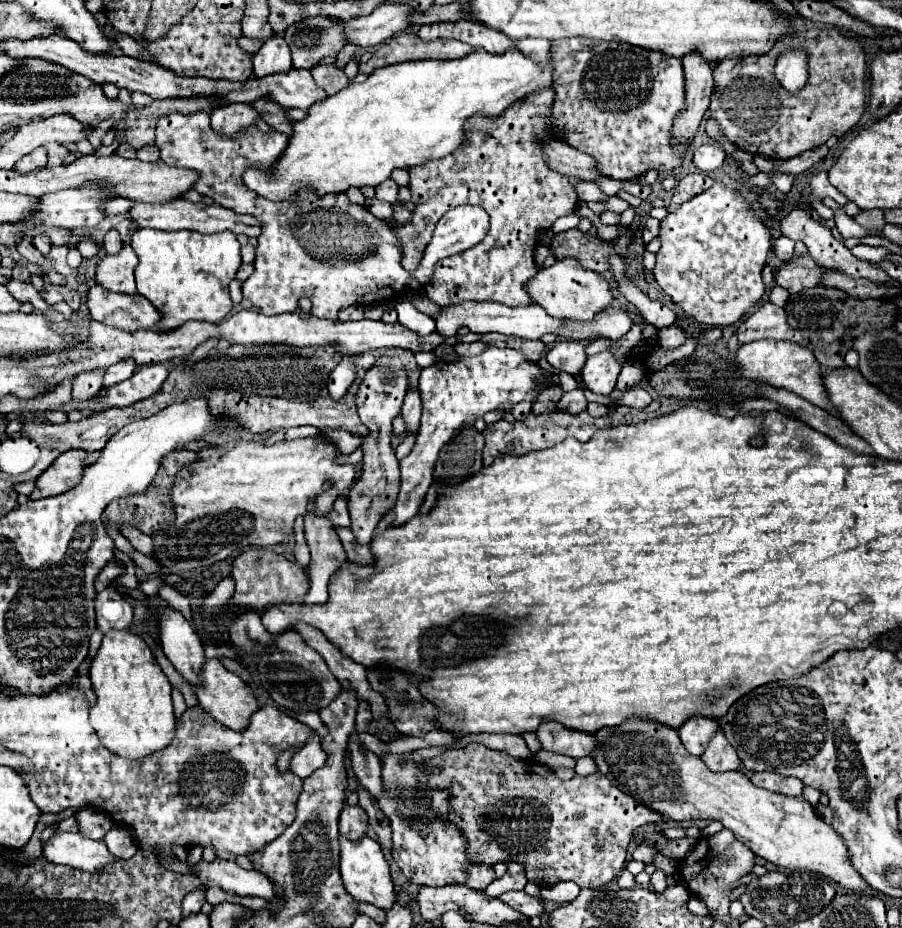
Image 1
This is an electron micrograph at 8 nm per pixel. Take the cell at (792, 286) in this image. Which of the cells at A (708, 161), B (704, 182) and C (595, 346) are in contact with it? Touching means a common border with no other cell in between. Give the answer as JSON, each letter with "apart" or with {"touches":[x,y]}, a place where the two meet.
{"A":"apart","B":"apart","C":"apart"}

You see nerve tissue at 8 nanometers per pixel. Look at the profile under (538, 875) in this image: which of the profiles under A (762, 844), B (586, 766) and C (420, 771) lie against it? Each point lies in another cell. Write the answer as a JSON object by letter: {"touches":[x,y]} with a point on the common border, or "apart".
{"A":{"touches":[631,795]},"B":{"touches":[586,775]},"C":{"touches":[450,813]}}

